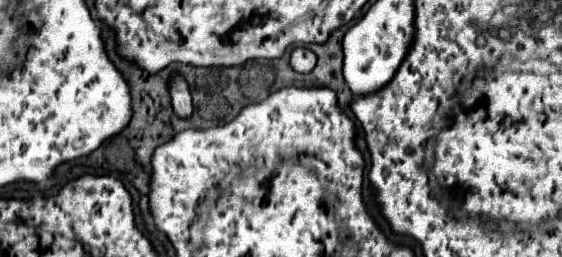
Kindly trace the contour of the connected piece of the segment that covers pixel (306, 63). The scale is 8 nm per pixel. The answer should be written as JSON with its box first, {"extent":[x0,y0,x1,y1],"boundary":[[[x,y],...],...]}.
{"extent":[290,47,316,73],"boundary":[[[294,47],[290,53],[290,65],[298,73],[310,73],[316,65],[316,55],[306,47]]]}

